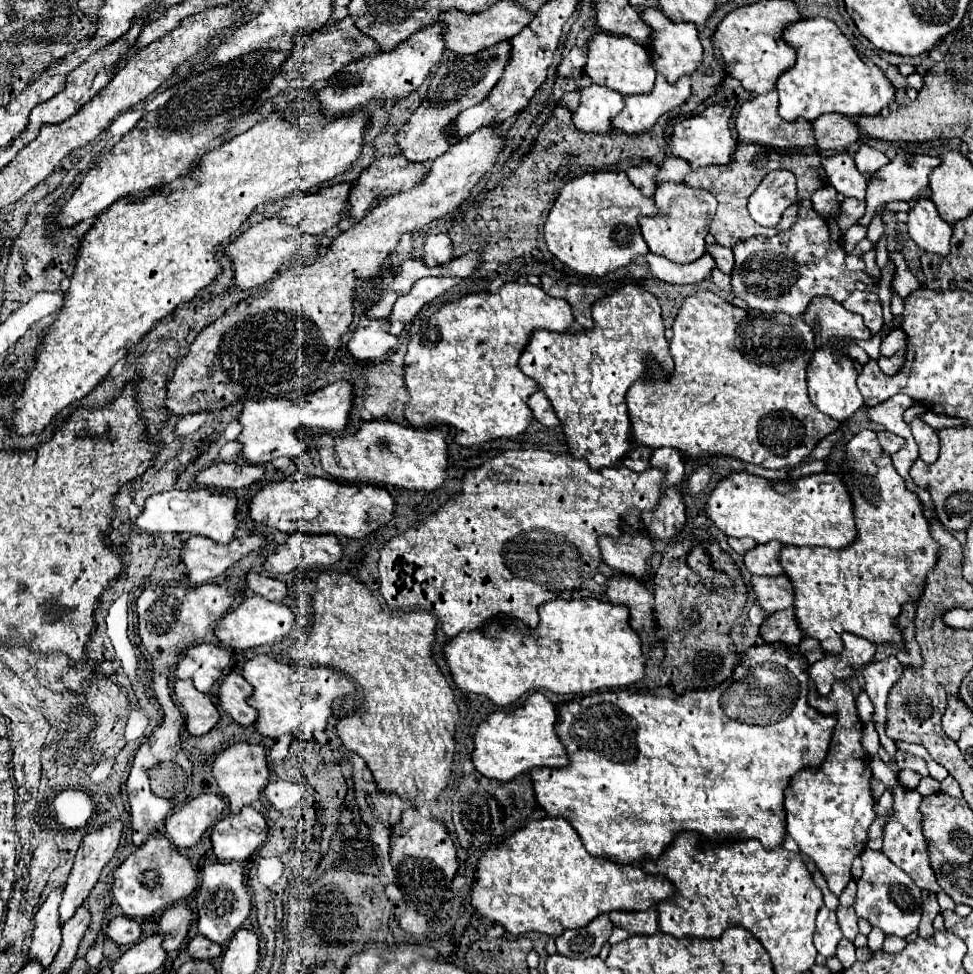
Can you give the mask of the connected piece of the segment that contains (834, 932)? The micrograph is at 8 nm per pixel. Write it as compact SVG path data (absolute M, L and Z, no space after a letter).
M825 905L817 915L817 929L813 935L813 945L823 957L833 957L837 953L839 941L843 939L843 931L839 929L835 911L829 911Z

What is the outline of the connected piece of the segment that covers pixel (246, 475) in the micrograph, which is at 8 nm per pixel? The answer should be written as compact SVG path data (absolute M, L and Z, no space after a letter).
M217 463L203 469L197 475L197 483L203 487L221 487L221 489L241 489L259 479L263 479L265 467L251 463Z

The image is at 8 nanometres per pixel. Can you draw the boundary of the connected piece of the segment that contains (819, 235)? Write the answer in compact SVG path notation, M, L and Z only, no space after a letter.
M845 199L841 203L841 213L837 217L821 217L813 211L811 201L803 201L799 209L799 217L795 225L783 233L773 237L755 235L745 239L733 247L735 269L731 275L733 293L747 301L749 309L759 311L781 311L791 317L799 317L805 313L807 305L817 295L829 295L839 301L845 309L859 313L865 325L875 335L883 329L881 301L877 295L867 295L855 291L855 281L863 281L867 285L873 283L871 277L863 273L851 273L845 269L845 251L841 247L841 235L857 223L865 213L865 201Z

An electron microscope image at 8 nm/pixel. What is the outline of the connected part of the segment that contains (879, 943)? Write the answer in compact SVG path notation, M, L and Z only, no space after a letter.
M873 927L873 931L871 931L871 933L869 933L869 937L867 937L867 939L869 939L869 947L871 947L873 951L879 951L879 949L883 947L885 937L887 937L887 935L885 935L879 927Z

